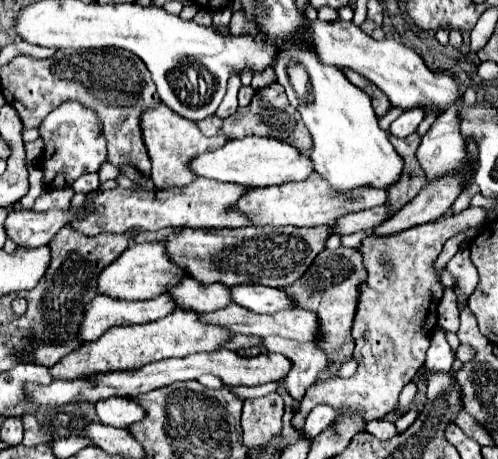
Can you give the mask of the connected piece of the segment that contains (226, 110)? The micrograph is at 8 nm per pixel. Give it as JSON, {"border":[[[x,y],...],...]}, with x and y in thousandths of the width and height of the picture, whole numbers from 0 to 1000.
{"border":[[[466,166],[466,174],[458,179],[458,200],[446,218],[446,227],[438,233],[434,251],[442,257],[454,257],[470,248],[478,235],[476,207],[482,196],[482,166]]]}

